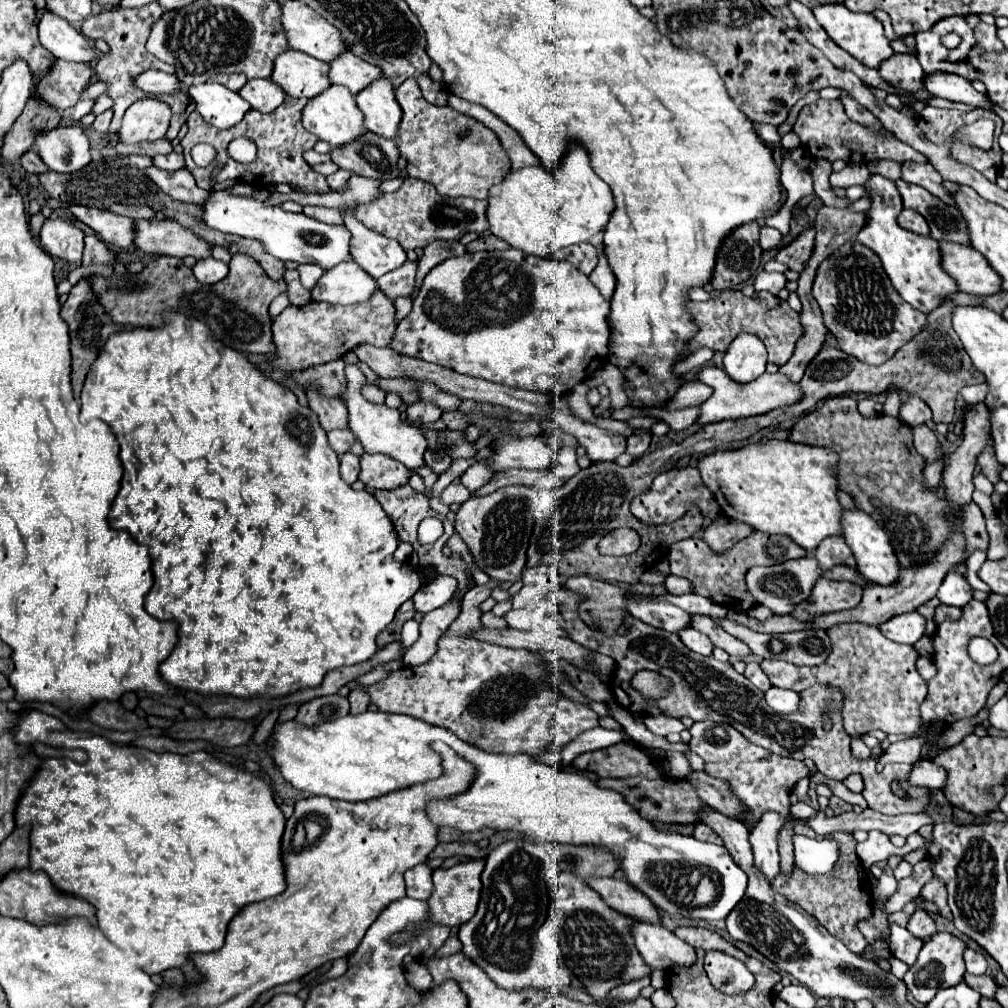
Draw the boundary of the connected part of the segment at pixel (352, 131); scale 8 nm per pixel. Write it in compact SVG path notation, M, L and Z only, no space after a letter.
M330 86L328 90L324 90L320 96L312 98L304 112L302 112L302 124L308 132L312 132L314 136L318 136L320 140L328 142L330 148L338 148L344 144L352 144L352 140L358 140L360 134L366 132L364 128L364 114L360 112L354 96L348 92L348 88L344 86Z

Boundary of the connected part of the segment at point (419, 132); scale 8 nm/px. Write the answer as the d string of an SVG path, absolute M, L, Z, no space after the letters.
M408 78L400 84L396 88L396 100L404 112L398 132L398 150L408 160L408 174L412 178L434 184L442 196L486 200L490 186L504 180L510 172L508 154L504 154L498 136L490 128L448 106L434 106L426 102L416 80Z

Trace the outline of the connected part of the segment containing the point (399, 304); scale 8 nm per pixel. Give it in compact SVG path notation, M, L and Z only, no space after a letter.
M409 296L397 298L394 302L396 308L395 320L399 323L412 309L412 300Z

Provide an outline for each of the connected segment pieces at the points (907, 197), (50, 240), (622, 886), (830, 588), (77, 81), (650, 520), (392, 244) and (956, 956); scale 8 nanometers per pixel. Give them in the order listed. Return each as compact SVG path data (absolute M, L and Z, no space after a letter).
M898 180L896 186L902 194L904 208L918 210L926 218L926 222L930 224L930 236L934 240L946 240L968 246L968 226L964 224L964 216L960 216L956 208L944 204L942 200L938 200L928 190L916 184Z
M48 218L40 230L40 244L50 256L78 264L82 260L84 232L64 218Z
M592 878L584 882L592 890L596 890L610 908L626 916L632 916L640 922L650 922L650 924L660 922L658 910L654 908L652 900L648 900L640 890L632 888L624 878Z
M820 578L812 590L810 602L796 606L792 616L798 620L812 620L822 614L850 610L862 600L862 586L856 582L834 582Z
M56 60L52 70L40 76L36 94L58 110L74 108L80 100L82 90L92 80L92 68L86 64L74 64Z
M692 466L682 468L682 470L674 468L674 470L668 470L668 472L662 472L660 476L656 476L656 480L652 482L652 488L648 488L648 492L640 494L636 498L636 504L638 504L638 514L632 514L632 516L636 516L636 520L640 520L642 524L648 524L648 526L674 522L680 516L684 516L692 506L698 506L702 516L708 516L708 518L720 516L720 506L716 504L712 492L702 482L698 468L692 468Z
M354 214L344 216L344 226L352 232L352 260L374 280L406 262L406 252L396 240L368 230L354 218Z
M940 932L940 934L934 934L920 950L918 954L918 960L914 962L914 966L910 966L910 970L906 972L906 976L902 978L906 988L910 990L910 994L914 996L914 1000L918 1000L920 1004L926 1004L928 1000L934 998L934 994L940 990L940 988L950 988L954 984L958 984L962 978L964 978L964 954L966 950L966 944L962 940L958 940L956 936L952 934L946 934L946 932Z

